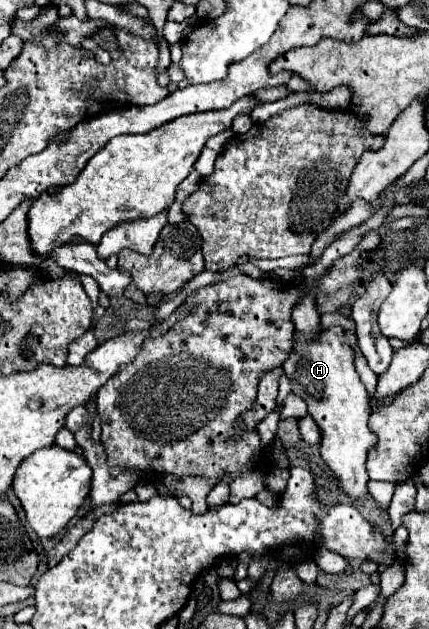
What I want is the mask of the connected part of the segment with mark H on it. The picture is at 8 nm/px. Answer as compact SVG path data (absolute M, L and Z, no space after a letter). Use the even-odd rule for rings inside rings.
M335 326L335 328L329 328L329 330L321 330L313 340L315 342L311 342L311 344L301 344L299 338L295 338L293 352L285 360L283 368L287 366L285 370L291 378L293 392L307 402L309 414L313 416L313 420L321 428L321 434L323 434L321 436L321 458L329 466L329 470L333 472L339 490L343 494L351 496L353 500L359 500L359 498L367 496L369 476L367 476L367 470L365 470L365 460L367 460L369 450L375 444L375 436L367 426L367 420L369 420L369 414L371 414L371 404L369 404L371 398L369 398L369 394L365 394L365 386L363 386L363 382L361 382L361 378L359 378L359 374L353 366L353 350L343 344L343 328Z

